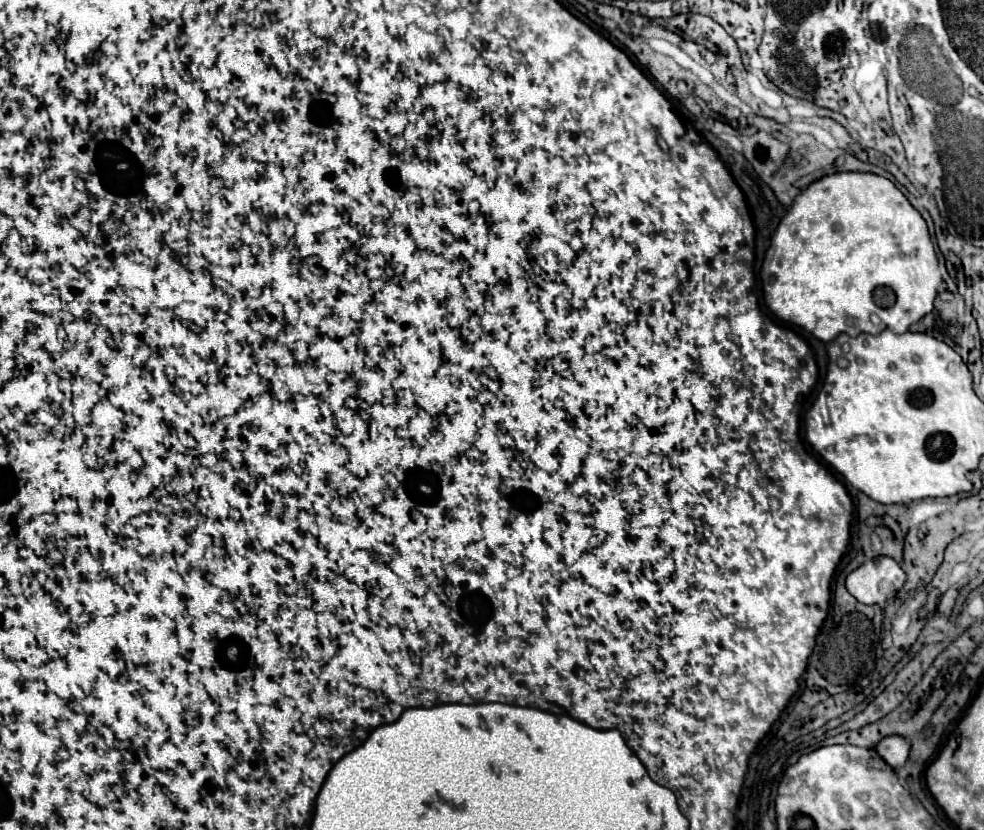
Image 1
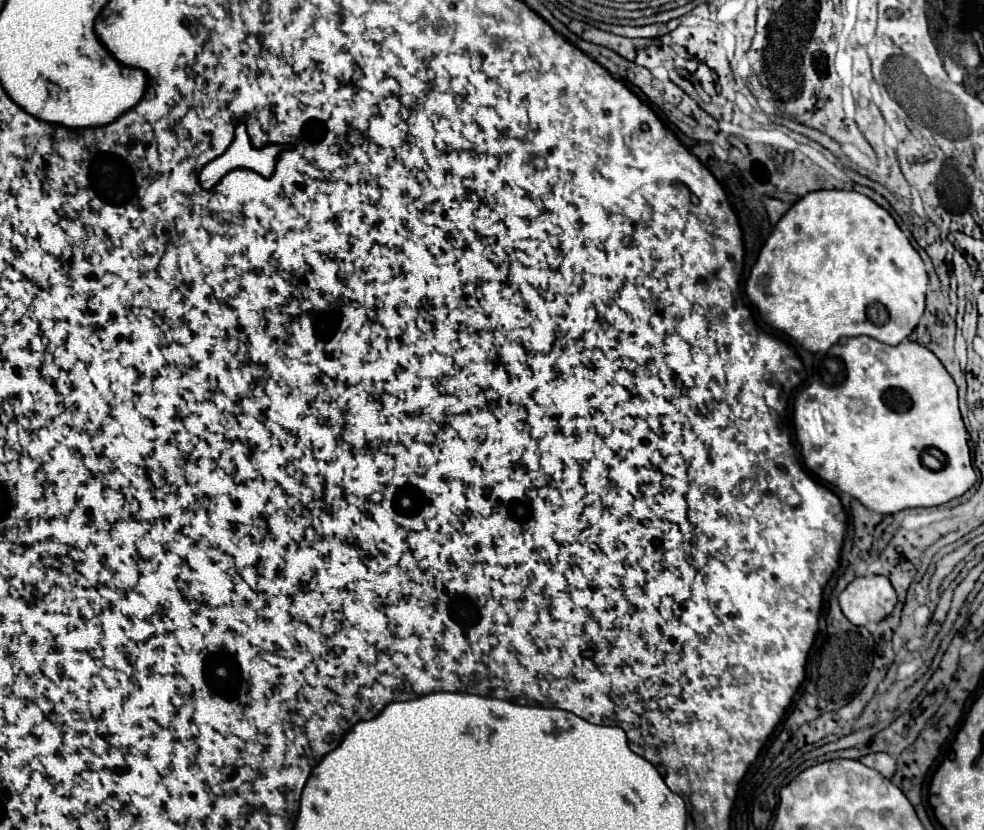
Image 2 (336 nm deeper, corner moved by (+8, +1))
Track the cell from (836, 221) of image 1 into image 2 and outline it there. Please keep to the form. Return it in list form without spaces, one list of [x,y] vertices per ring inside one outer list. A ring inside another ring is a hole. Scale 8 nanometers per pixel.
[[[821,189],[821,191],[811,191],[805,197],[801,197],[783,217],[781,221],[775,225],[773,233],[769,235],[769,239],[765,241],[755,269],[751,269],[751,275],[747,279],[747,297],[751,299],[751,303],[759,309],[759,315],[763,317],[763,321],[783,333],[787,333],[789,337],[793,337],[801,347],[805,347],[811,353],[817,351],[827,351],[831,345],[835,345],[841,337],[853,337],[853,335],[869,335],[881,343],[887,345],[897,345],[901,343],[919,323],[923,311],[925,311],[925,291],[927,291],[927,271],[923,265],[923,259],[919,257],[917,249],[911,245],[911,241],[905,237],[905,233],[899,229],[897,221],[891,217],[891,213],[887,209],[883,209],[881,205],[877,205],[873,199],[869,199],[863,193],[857,191],[837,191],[837,189]]]

